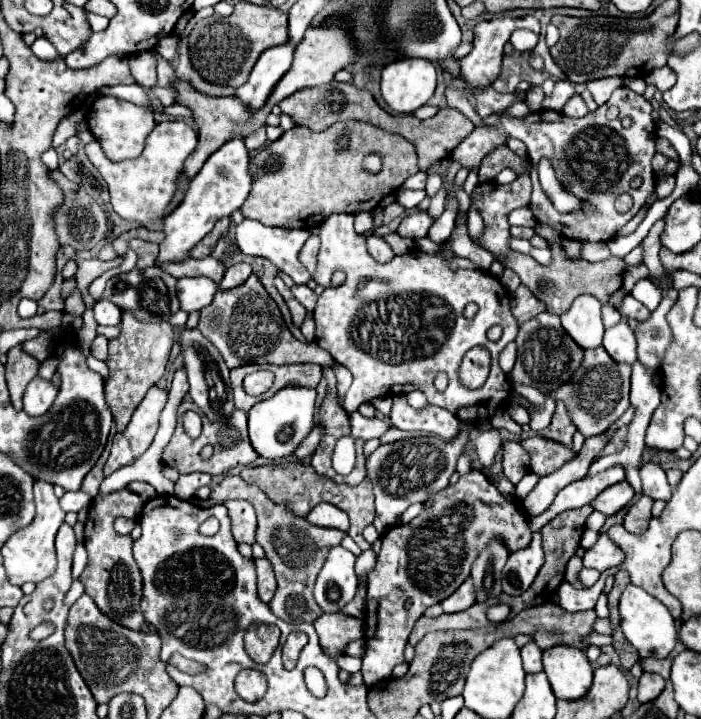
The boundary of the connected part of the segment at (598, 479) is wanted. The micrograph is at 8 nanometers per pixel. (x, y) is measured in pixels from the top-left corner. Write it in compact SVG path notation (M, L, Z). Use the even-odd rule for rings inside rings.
M613 466L593 478L583 478L583 480L577 480L573 484L569 484L565 490L561 490L557 494L557 498L553 500L553 506L549 506L547 512L543 512L541 516L537 518L529 518L529 524L531 524L531 530L541 530L551 518L555 518L559 512L565 512L565 510L573 510L573 508L581 508L585 504L591 504L593 498L597 498L603 490L607 490L609 486L617 484L623 480L623 470L621 466Z

